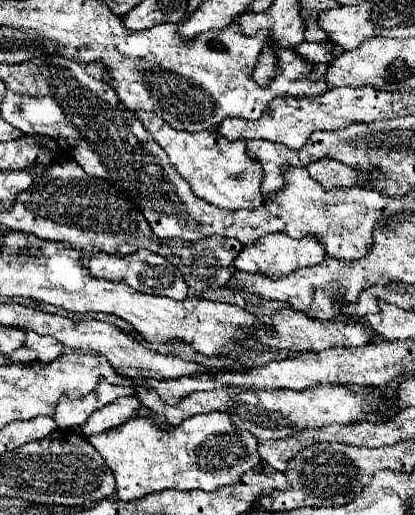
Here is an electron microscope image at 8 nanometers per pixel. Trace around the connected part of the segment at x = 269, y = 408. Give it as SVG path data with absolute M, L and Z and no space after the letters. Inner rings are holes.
M137 385L137 397L143 407L149 407L153 413L167 419L169 425L177 427L187 417L193 417L197 413L211 413L221 411L231 417L231 423L235 429L249 431L259 441L263 439L277 439L287 437L295 433L297 429L305 427L323 427L331 423L361 423L361 421L387 421L387 417L381 417L375 413L375 403L381 401L385 395L381 391L373 391L371 387L357 387L357 393L343 385L315 385L309 389L267 389L267 391L253 391L253 389L241 389L241 387L221 387L213 391L195 391L189 393L179 401L179 405L163 403L161 397L153 387Z

